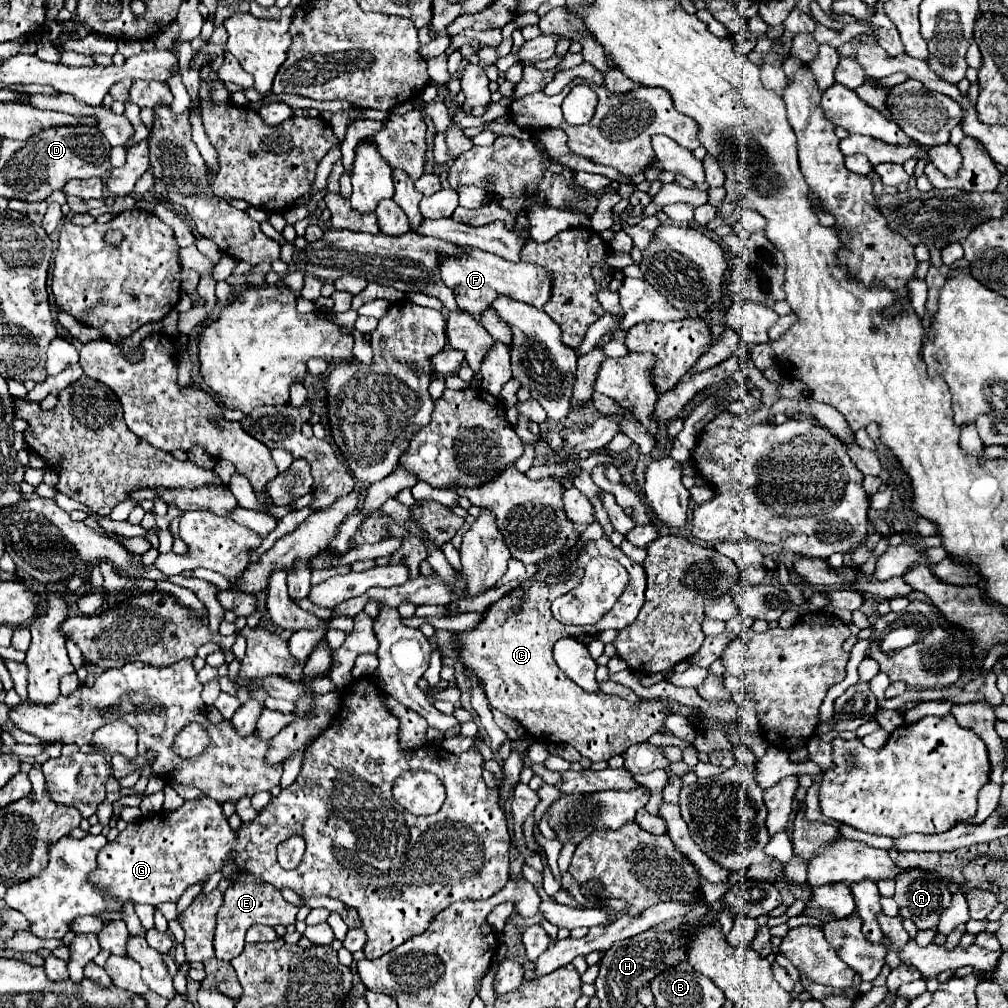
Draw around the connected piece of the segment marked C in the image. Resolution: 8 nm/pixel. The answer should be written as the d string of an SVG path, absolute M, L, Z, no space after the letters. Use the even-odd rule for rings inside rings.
M597 539L597 541L589 541L579 553L579 559L575 559L575 563L579 563L579 567L583 569L591 559L595 557L611 557L617 559L629 573L629 583L625 593L617 599L617 603L613 605L613 609L609 611L597 623L597 625L590 626L574 626L574 625L559 625L553 615L551 609L547 607L547 603L555 601L555 591L551 591L551 587L547 587L547 573L553 575L555 569L559 569L559 565L555 563L557 557L545 559L537 565L535 575L531 575L529 579L525 579L519 587L515 587L511 593L507 593L503 599L499 599L497 603L489 605L483 613L483 619L479 621L477 627L469 629L469 631L461 631L455 633L453 637L453 647L459 653L459 659L463 663L463 667L479 679L483 693L489 701L489 705L497 711L501 711L503 715L507 715L513 721L519 721L525 731L535 737L537 741L545 741L545 743L565 743L575 747L583 757L587 757L589 761L607 761L613 755L621 755L629 745L635 743L643 743L647 741L647 737L651 737L653 733L657 733L663 727L663 721L667 717L669 711L681 713L687 719L693 717L693 709L683 707L679 703L667 701L667 699L649 699L649 701L639 701L639 703L629 703L621 697L615 695L605 695L601 691L597 693L585 693L581 687L577 687L555 663L553 659L553 645L563 639L563 637L577 637L577 635L601 633L605 629L623 629L627 625L631 625L639 613L639 607L643 605L643 595L645 595L645 571L639 563L633 563L619 547L615 547L609 539ZM519 599L535 599L535 607L519 607Z

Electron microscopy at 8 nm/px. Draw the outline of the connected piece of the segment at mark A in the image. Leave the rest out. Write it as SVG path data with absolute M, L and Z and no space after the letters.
M905 869L901 873L897 873L895 877L897 885L895 885L895 903L899 905L899 915L903 919L911 919L917 929L931 929L939 923L939 915L949 907L951 903L951 891L949 885L937 877L937 873L933 871L925 871L925 869Z

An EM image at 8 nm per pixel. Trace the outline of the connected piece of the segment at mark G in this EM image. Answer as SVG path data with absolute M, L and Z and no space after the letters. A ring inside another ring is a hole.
M363 681L363 683L355 683L355 693L357 693L357 699L342 699L341 713L339 713L339 719L335 723L331 723L331 727L327 731L323 731L323 735L319 735L319 739L315 739L315 743L311 743L311 747L307 747L305 751L305 761L301 765L301 773L297 775L297 779L293 781L291 787L283 789L279 793L279 797L271 799L271 803L255 817L255 821L251 823L243 823L239 833L235 833L223 811L221 811L221 805L215 801L215 799L209 799L209 797L203 797L203 799L195 799L195 801L185 801L177 811L159 811L155 815L149 815L149 817L141 817L133 823L129 823L119 835L115 841L109 841L107 847L103 847L97 855L97 869L91 871L91 875L87 877L87 881L95 887L101 889L103 897L107 901L117 901L117 903L127 903L127 901L133 901L135 905L137 903L147 903L147 905L159 905L159 903L165 903L165 901L179 901L179 897L183 895L183 891L197 883L197 881L203 881L203 879L209 879L215 871L221 871L225 861L231 857L231 851L237 851L237 855L233 857L235 863L237 863L237 869L245 869L245 871L251 871L253 875L259 875L259 879L275 885L277 889L283 889L283 887L291 887L297 895L305 895L305 897L311 897L311 895L327 895L331 899L339 899L343 905L351 907L351 909L357 909L359 917L361 917L361 925L367 933L367 943L363 945L363 953L367 959L377 959L381 955L385 955L387 951L399 947L401 943L405 943L409 937L415 937L419 933L423 933L429 923L433 921L433 917L447 909L451 903L459 901L459 899L489 899L491 895L495 895L499 889L503 889L503 885L507 883L509 879L509 843L511 843L511 837L509 837L509 831L507 831L507 821L505 821L505 813L503 813L503 807L499 805L499 793L491 787L485 785L481 773L483 773L483 757L481 753L471 747L469 751L461 753L461 755L453 755L449 751L445 751L441 745L423 745L415 751L405 751L401 745L399 745L399 737L397 737L397 729L399 729L399 721L389 713L387 705L385 705L385 697L381 695L381 691L373 685L373 681ZM407 769L423 769L423 771L431 771L435 773L445 789L447 789L447 799L441 807L439 813L431 815L431 817L415 817L411 815L409 811L401 809L393 795L391 795L391 787L393 787L393 781L401 775L401 771L407 771ZM293 835L299 835L305 839L305 855L301 859L301 863L293 869L293 871L285 871L281 869L281 865L277 863L277 845L287 841L289 837Z

